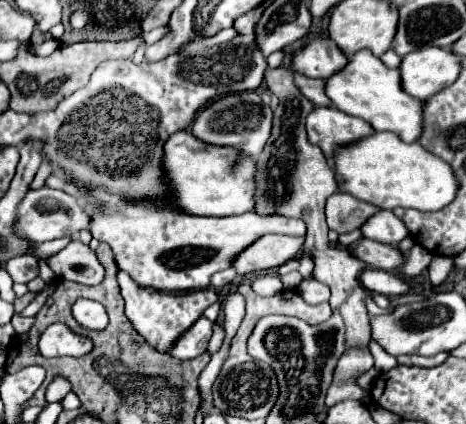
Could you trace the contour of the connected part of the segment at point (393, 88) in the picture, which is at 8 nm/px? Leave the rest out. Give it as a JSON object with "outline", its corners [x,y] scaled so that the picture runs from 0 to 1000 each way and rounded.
{"outline":[[[775,116],[745,139],[745,153],[710,177],[697,200],[697,224],[715,238],[715,248],[736,267],[783,281],[805,309],[843,309],[869,337],[895,333],[908,304],[903,238],[865,219],[856,167],[830,163],[822,144],[813,144],[813,134],[792,125],[792,116]]]}

